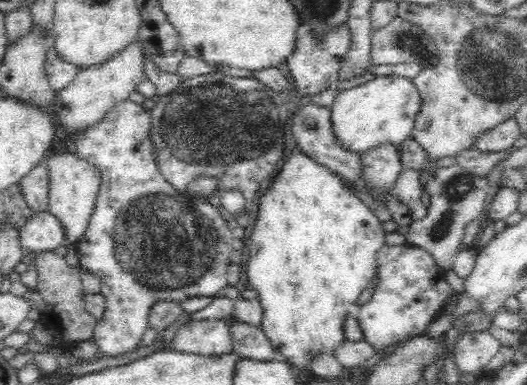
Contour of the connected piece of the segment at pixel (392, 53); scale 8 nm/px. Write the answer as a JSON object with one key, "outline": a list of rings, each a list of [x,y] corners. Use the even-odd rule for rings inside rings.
{"outline":[[[399,16],[386,26],[373,31],[370,63],[376,65],[420,65],[435,67],[438,48],[416,24]]]}

